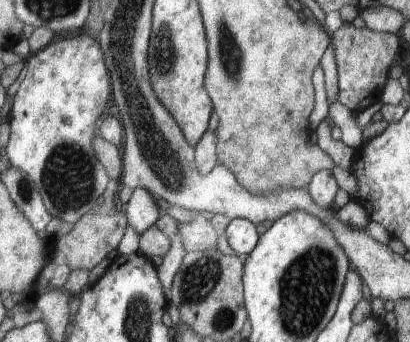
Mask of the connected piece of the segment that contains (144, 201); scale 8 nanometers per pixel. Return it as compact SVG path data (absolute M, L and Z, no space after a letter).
M135 188L126 203L127 223L140 233L160 217L159 207L152 195L143 188Z

